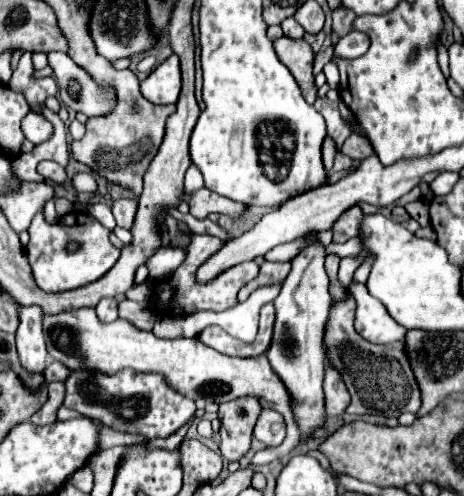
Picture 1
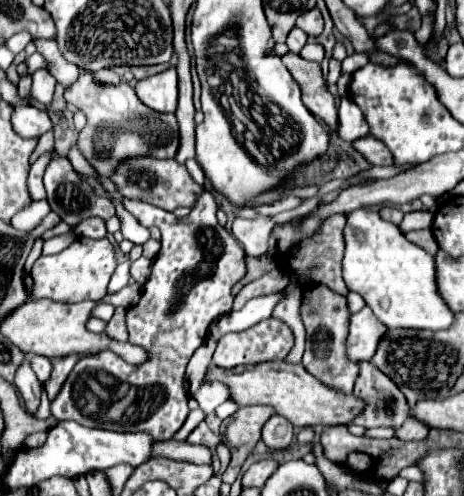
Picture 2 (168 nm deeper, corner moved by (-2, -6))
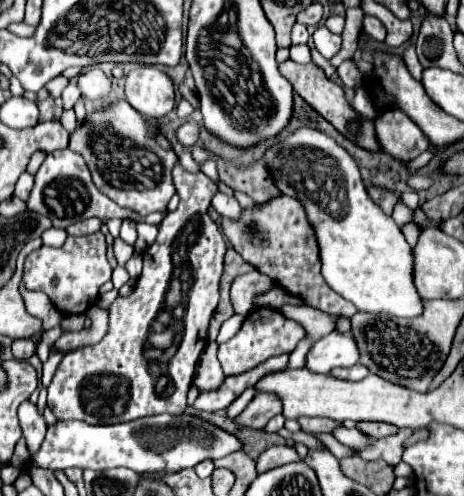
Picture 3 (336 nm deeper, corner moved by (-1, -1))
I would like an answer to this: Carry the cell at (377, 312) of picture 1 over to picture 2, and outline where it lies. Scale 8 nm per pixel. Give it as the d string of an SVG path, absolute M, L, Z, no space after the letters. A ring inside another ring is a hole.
M368 306L352 314L348 334L348 358L354 362L370 360L378 350L378 342L386 336L386 332L388 328L382 322L378 322L378 318Z

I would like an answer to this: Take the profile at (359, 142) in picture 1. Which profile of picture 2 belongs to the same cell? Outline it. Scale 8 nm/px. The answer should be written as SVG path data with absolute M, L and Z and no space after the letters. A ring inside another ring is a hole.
M362 136L358 140L352 142L354 150L358 150L370 164L380 164L380 166L388 166L392 164L390 158L390 150L386 150L386 146L382 146L382 142L370 138L370 136Z

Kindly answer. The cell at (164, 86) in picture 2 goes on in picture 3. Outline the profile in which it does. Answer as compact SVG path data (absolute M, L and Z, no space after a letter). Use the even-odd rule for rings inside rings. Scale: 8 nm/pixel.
M141 65L127 75L125 99L145 119L161 119L175 109L175 87L155 65Z

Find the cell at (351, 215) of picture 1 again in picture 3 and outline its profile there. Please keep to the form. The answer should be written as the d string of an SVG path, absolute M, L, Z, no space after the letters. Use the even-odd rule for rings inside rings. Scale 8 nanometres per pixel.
M273 197L253 209L243 209L239 219L221 221L221 231L233 249L259 273L271 277L279 287L297 295L305 301L305 305L321 309L339 317L353 317L355 305L349 305L341 295L333 293L329 285L325 285L321 277L321 261L317 257L317 239L313 237L313 229L305 221L305 209L293 197Z

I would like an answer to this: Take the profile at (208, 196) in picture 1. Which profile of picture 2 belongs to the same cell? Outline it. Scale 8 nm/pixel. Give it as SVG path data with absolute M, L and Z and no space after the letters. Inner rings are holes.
M134 158L134 162L126 162L126 166L120 166L112 180L118 184L118 190L126 198L142 200L152 206L158 206L162 210L172 212L178 206L194 208L196 198L204 192L204 186L196 184L192 176L188 174L186 166L174 162L174 160L156 160L156 158Z

